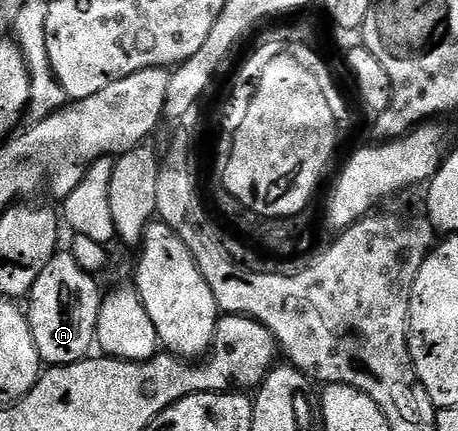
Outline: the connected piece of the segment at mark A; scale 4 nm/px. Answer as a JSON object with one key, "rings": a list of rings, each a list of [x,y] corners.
{"rings":[[[63,254],[54,255],[49,265],[41,269],[41,277],[37,277],[37,285],[33,285],[25,303],[25,314],[39,358],[53,367],[76,363],[92,354],[97,343],[95,330],[101,302],[96,276],[81,266],[74,254]]]}

